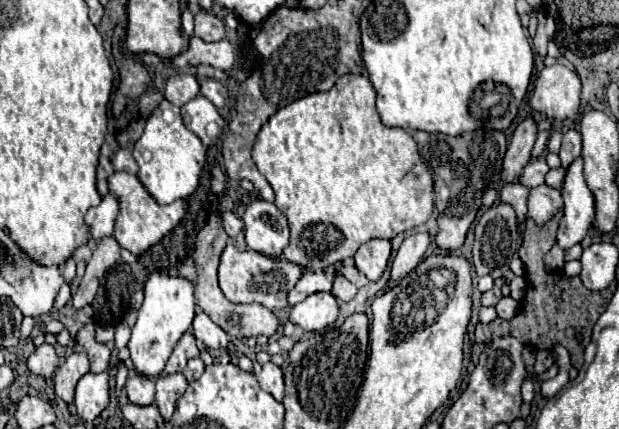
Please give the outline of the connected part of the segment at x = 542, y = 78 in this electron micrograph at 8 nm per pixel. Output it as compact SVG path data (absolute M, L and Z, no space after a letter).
M562 63L544 67L534 83L530 105L548 119L576 117L580 107L580 77Z

